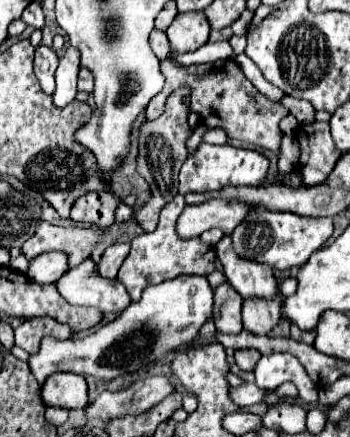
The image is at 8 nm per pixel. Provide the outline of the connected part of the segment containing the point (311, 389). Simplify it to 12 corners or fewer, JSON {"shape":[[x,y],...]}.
{"shape":[[292,354],[262,356],[256,386],[276,390],[290,380],[300,400],[318,400],[318,386]]}

